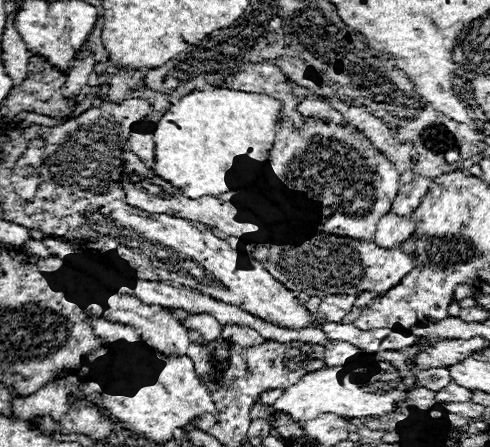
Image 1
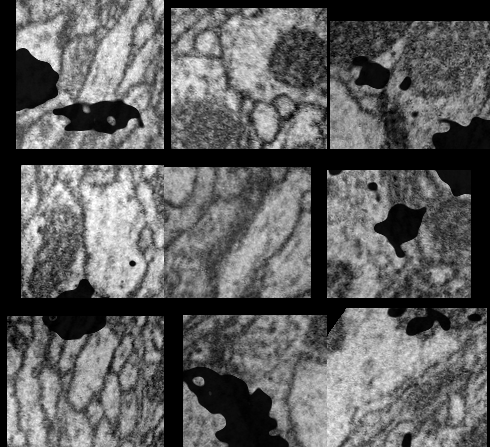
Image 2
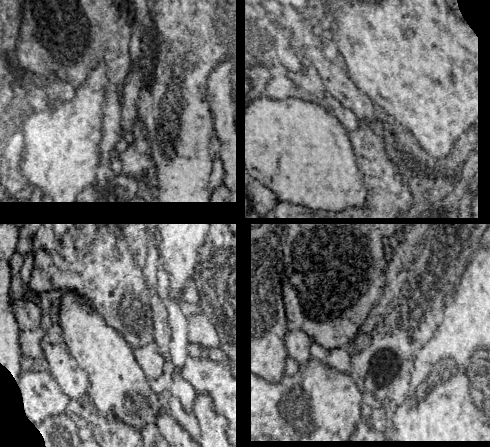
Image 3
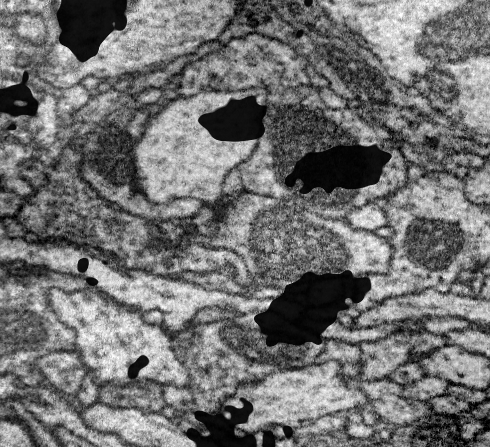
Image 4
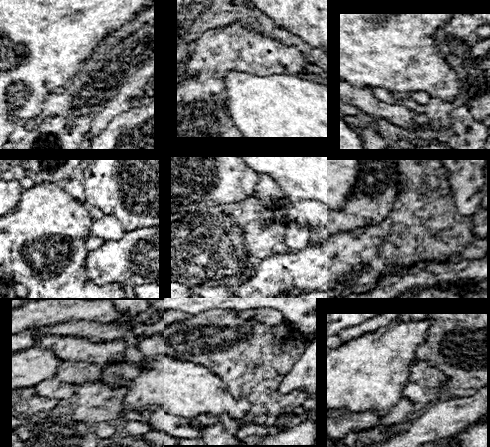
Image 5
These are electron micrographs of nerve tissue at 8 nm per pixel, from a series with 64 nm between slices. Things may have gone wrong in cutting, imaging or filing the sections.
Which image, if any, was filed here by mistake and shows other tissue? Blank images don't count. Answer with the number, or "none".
none

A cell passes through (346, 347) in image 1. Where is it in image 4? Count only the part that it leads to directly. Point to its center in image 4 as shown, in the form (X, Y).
(347, 353)

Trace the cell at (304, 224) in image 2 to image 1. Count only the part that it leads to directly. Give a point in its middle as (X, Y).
(155, 399)

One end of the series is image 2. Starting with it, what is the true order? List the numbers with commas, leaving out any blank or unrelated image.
2, 4, 5, 3, 1

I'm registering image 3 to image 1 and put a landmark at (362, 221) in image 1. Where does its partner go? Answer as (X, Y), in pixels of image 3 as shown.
(299, 320)

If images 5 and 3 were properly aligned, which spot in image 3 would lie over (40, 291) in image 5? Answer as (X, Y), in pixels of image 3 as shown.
(262, 420)

